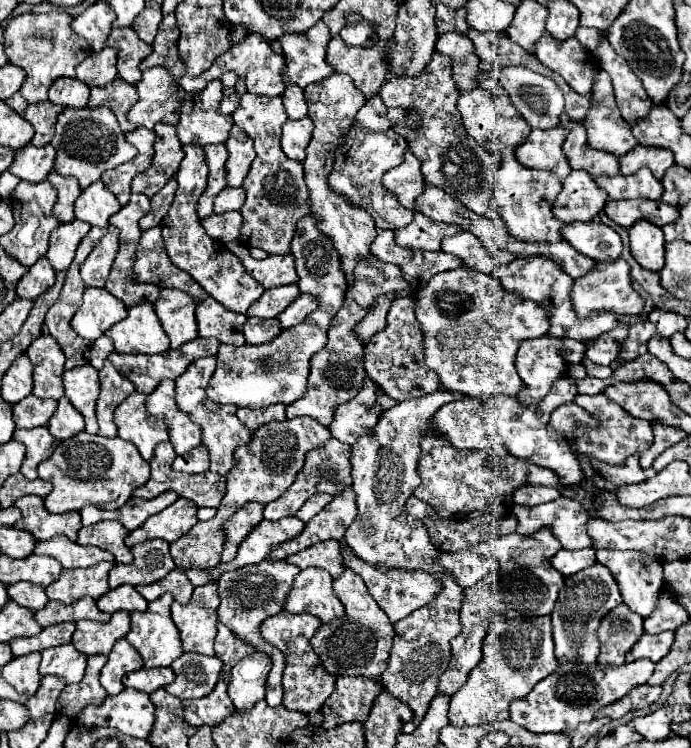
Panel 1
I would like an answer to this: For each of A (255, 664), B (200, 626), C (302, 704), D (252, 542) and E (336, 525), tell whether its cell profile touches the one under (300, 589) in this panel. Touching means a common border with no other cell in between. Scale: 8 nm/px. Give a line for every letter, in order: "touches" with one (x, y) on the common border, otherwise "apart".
A: apart
B: apart
C: touches (304, 612)
D: apart
E: apart

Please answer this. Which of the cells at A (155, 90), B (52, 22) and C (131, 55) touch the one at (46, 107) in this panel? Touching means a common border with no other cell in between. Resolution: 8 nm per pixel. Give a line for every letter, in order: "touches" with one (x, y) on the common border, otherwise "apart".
A: apart
B: touches (38, 102)
C: apart

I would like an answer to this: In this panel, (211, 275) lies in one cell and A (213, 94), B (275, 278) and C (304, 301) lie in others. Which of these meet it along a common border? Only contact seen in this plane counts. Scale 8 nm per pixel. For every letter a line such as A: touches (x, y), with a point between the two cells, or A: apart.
A: touches (193, 144)
B: touches (244, 267)
C: apart

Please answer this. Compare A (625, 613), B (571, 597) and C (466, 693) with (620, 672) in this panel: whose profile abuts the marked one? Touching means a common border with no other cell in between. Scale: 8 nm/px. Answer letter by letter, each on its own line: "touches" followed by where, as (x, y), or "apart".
A: touches (611, 664)
B: touches (579, 662)
C: touches (530, 691)

